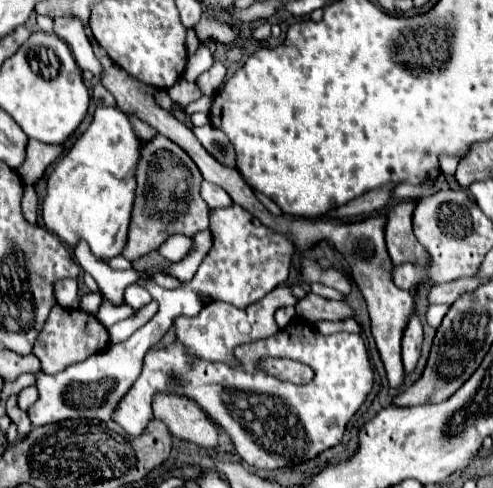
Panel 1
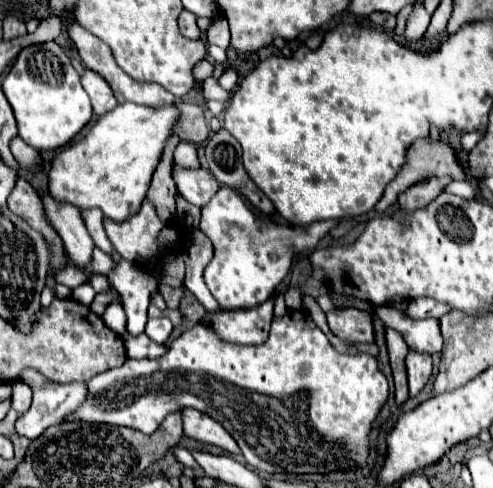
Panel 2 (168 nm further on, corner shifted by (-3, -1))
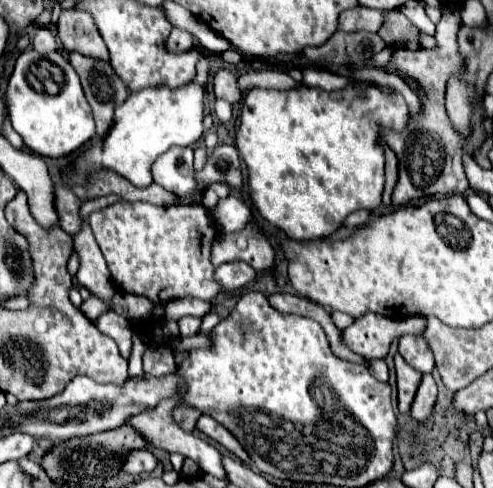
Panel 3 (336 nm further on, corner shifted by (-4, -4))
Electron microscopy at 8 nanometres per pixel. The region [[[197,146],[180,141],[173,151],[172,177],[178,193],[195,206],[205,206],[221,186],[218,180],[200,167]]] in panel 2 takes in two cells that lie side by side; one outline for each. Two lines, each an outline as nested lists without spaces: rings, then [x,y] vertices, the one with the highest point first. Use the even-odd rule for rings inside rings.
[[[180,141],[173,151],[172,169],[198,169],[200,168],[200,160],[197,154],[197,146]]]
[[[202,167],[198,169],[174,169],[172,177],[178,193],[195,206],[205,206],[221,186],[218,180]]]

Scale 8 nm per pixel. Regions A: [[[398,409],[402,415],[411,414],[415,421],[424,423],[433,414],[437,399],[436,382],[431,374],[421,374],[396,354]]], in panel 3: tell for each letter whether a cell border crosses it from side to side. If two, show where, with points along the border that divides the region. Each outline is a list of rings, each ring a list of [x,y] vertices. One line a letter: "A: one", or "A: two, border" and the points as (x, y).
A: two, border (423, 374), (410, 407), (411, 413)

